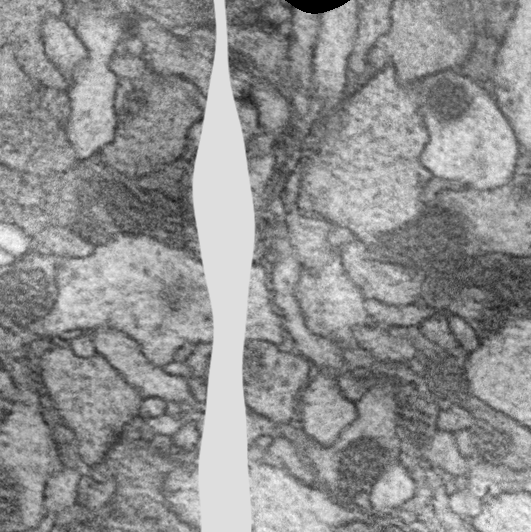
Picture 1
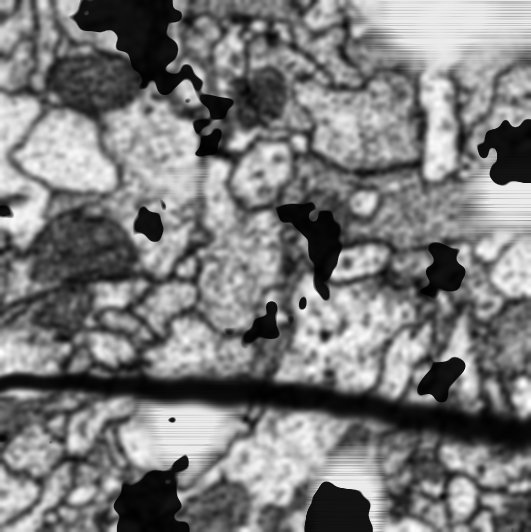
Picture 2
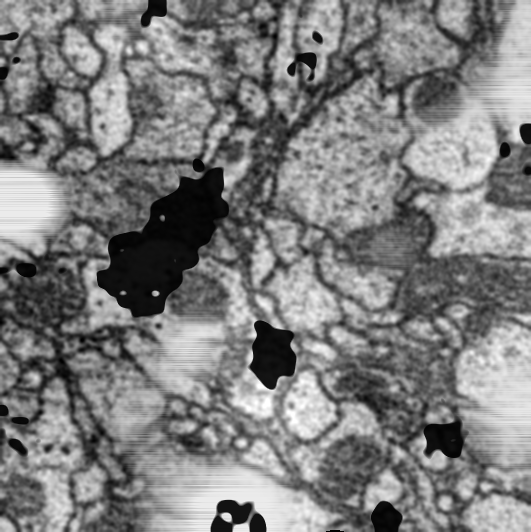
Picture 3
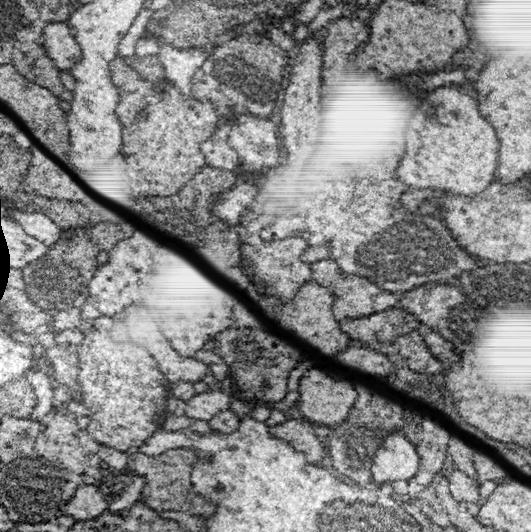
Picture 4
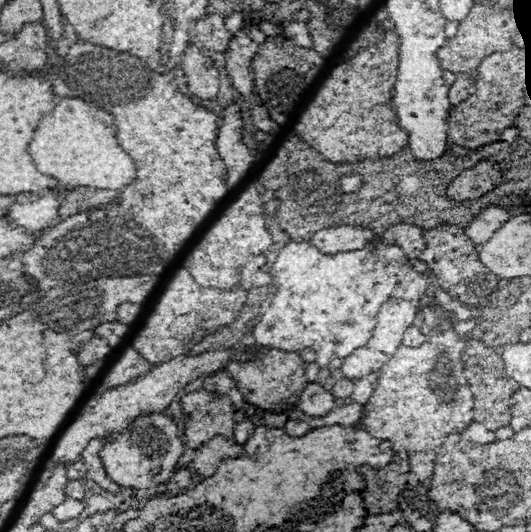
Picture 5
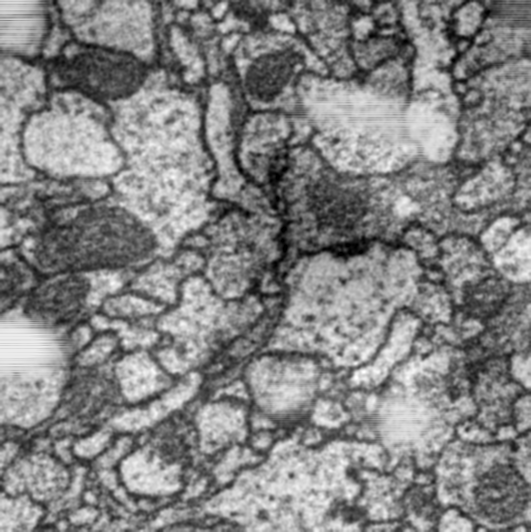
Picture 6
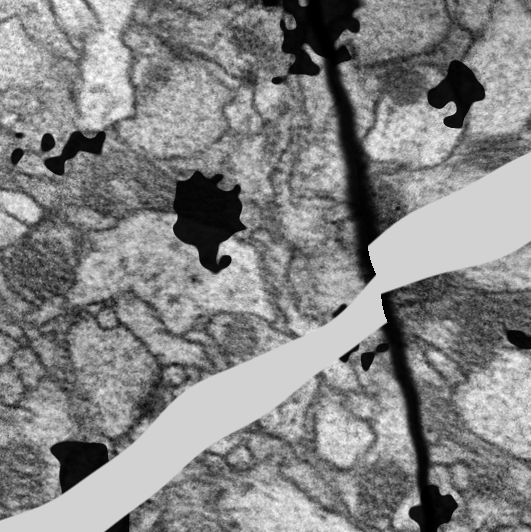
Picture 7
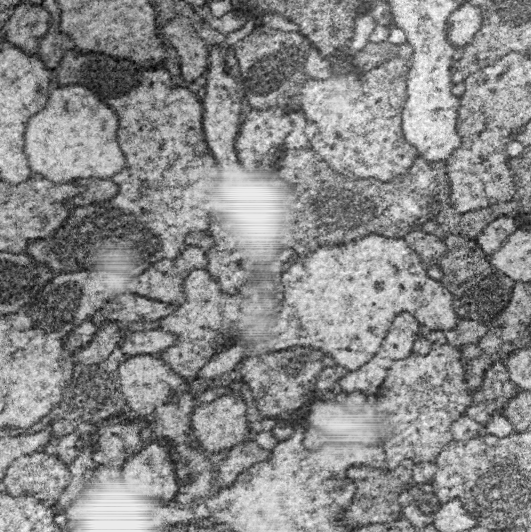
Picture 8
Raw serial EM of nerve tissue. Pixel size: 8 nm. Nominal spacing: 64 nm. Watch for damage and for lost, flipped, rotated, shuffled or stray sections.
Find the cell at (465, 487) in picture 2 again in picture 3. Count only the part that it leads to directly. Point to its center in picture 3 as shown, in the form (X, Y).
(89, 486)

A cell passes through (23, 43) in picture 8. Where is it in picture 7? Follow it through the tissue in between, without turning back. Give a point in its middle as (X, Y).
(474, 4)

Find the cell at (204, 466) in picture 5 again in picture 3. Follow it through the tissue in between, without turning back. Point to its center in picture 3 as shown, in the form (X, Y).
(261, 455)

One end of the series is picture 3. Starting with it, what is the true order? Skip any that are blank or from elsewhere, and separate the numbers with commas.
3, 1, 7, 4, 8, 6, 5, 2

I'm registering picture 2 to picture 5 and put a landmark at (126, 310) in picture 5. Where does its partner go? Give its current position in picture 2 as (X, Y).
(109, 318)

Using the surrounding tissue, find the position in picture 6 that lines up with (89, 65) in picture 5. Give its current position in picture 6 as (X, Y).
(82, 60)

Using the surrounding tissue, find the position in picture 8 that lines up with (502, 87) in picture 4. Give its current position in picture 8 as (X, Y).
(23, 80)

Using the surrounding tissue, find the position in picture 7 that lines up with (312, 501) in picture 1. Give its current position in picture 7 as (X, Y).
(328, 523)

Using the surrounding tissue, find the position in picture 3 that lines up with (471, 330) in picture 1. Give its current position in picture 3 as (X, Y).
(457, 330)

